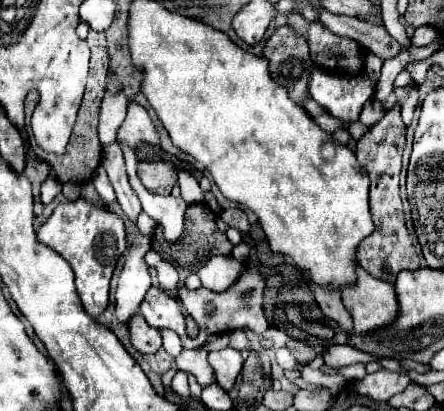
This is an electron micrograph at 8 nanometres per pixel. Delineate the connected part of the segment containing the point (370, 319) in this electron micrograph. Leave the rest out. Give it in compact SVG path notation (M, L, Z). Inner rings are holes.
M358 268L358 282L354 286L342 288L340 294L342 294L344 306L348 308L348 312L354 318L354 332L358 336L366 336L368 332L378 332L380 328L390 326L400 314L398 296L396 296L394 286L386 280L378 280L378 278L370 276L364 268Z

